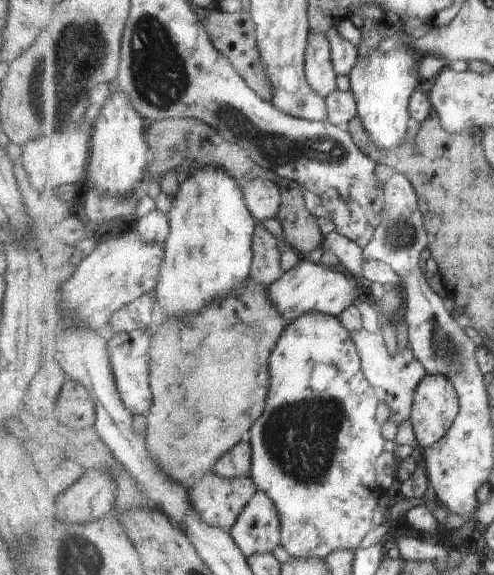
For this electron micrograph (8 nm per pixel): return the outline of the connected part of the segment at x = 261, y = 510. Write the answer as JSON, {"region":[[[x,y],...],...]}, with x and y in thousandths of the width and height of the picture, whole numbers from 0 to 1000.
{"region":[[[520,854],[468,929],[504,970],[510,965],[551,962],[573,948],[571,896],[547,857]]]}

